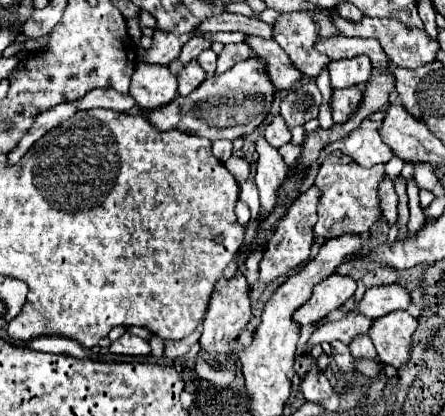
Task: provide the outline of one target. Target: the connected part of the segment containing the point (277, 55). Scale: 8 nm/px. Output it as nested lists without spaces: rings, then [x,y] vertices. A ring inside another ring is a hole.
[[[247,37],[245,43],[253,49],[257,57],[265,59],[269,77],[279,91],[291,91],[291,87],[303,79],[303,73],[299,73],[299,69],[293,67],[289,55],[275,41],[265,41],[261,37]]]

